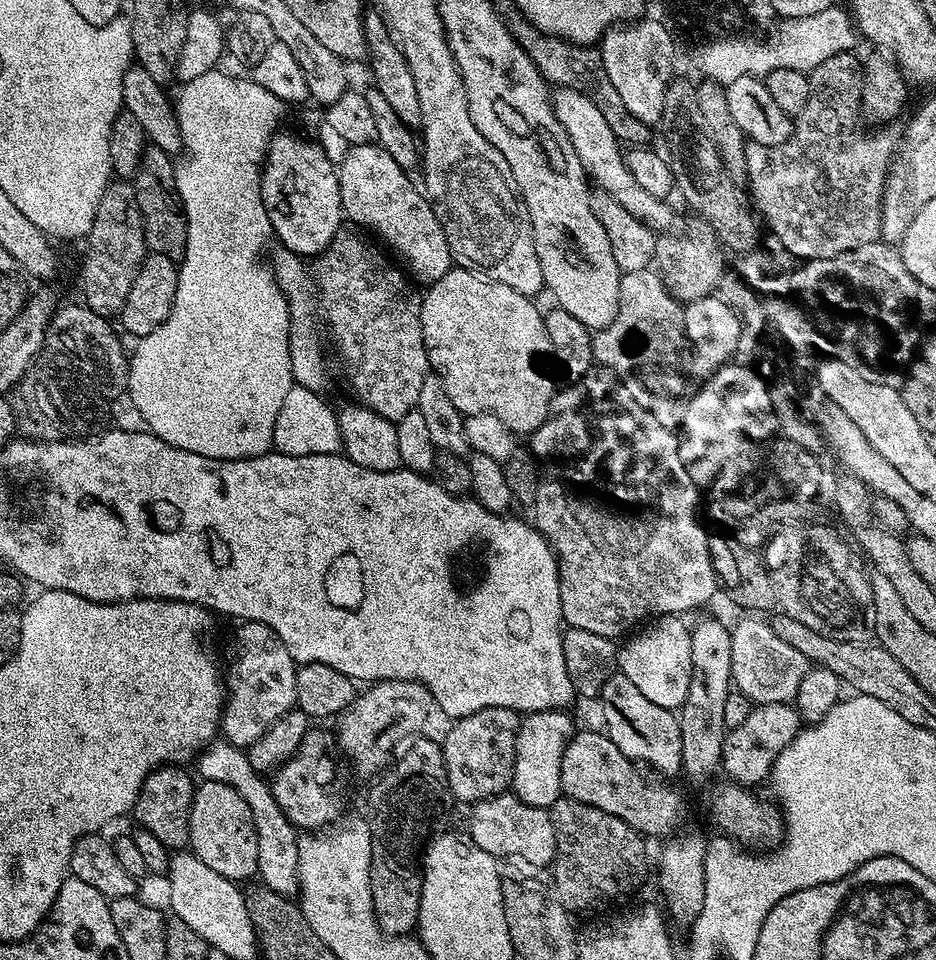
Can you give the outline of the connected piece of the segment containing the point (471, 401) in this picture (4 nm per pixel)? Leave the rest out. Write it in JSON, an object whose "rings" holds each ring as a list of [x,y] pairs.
{"rings":[[[453,266],[442,278],[438,278],[427,289],[428,293],[423,293],[420,302],[420,321],[422,322],[422,334],[424,335],[424,345],[428,351],[428,362],[431,371],[440,377],[441,386],[445,388],[446,394],[449,395],[451,402],[458,408],[460,413],[473,416],[479,412],[489,412],[498,418],[502,418],[502,422],[506,422],[506,426],[510,426],[510,430],[517,434],[531,434],[536,431],[539,424],[548,417],[548,407],[552,405],[554,395],[554,387],[552,388],[553,377],[547,372],[544,373],[544,362],[546,366],[546,357],[549,355],[548,338],[546,334],[546,326],[544,325],[545,317],[542,312],[532,305],[533,301],[527,296],[518,294],[514,290],[510,290],[510,286],[499,284],[496,280],[489,280],[475,272],[468,272],[464,268]]]}

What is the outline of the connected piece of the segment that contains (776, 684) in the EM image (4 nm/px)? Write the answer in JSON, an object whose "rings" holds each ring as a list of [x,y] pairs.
{"rings":[[[744,620],[737,628],[731,629],[732,679],[735,691],[743,694],[753,705],[787,704],[795,701],[798,686],[802,686],[802,678],[808,673],[810,661],[794,646],[782,642],[778,634],[774,634],[771,623],[763,624],[760,620]]]}

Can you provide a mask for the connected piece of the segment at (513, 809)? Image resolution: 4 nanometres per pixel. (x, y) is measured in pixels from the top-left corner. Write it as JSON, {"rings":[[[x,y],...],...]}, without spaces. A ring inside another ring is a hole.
{"rings":[[[511,791],[500,796],[491,796],[482,802],[471,805],[472,817],[468,820],[467,835],[486,854],[497,858],[517,856],[517,861],[540,870],[551,865],[556,858],[556,839],[552,813],[546,808],[535,808],[517,800]],[[525,860],[525,861],[524,861]]]}

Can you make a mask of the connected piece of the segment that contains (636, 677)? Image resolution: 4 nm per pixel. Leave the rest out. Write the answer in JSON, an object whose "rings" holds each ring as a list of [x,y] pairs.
{"rings":[[[676,614],[653,619],[647,626],[629,635],[627,639],[630,641],[630,648],[624,648],[628,651],[626,660],[632,660],[632,662],[626,662],[624,676],[630,678],[630,682],[634,682],[634,686],[638,686],[638,691],[646,698],[650,698],[654,706],[673,710],[682,708],[690,687],[691,676],[692,634],[689,625],[684,625],[680,620],[683,619]]]}

